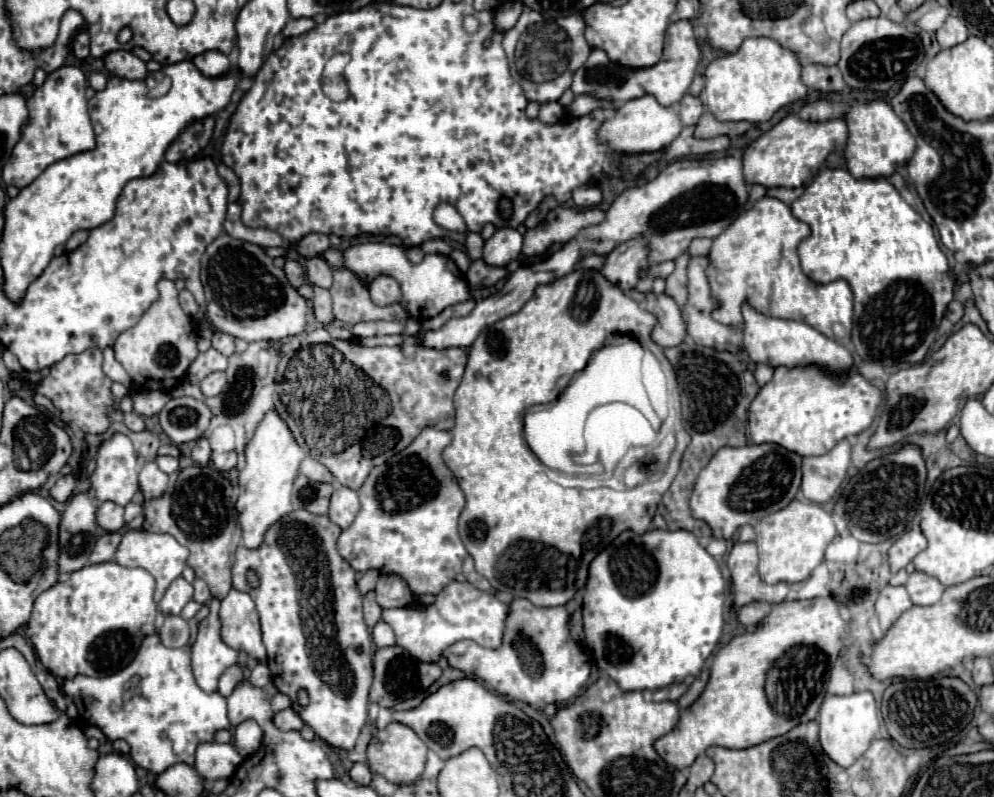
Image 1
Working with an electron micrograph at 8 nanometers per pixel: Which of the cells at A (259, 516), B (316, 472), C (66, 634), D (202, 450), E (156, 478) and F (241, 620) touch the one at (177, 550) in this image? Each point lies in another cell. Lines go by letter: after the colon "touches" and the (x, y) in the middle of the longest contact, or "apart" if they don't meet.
A: apart
B: apart
C: touches (146, 571)
D: apart
E: apart
F: apart

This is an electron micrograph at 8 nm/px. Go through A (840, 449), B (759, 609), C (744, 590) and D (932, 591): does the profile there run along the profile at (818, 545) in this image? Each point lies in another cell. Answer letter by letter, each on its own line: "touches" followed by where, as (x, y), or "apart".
A: touches (811, 501)
B: apart
C: touches (758, 572)
D: apart

